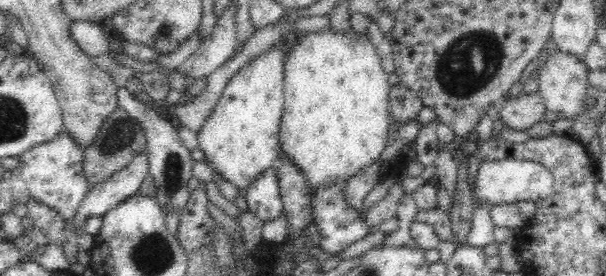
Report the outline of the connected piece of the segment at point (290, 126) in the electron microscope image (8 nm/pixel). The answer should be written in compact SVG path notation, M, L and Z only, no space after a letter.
M332 28L318 30L317 32L299 33L293 36L297 37L298 41L294 43L294 47L288 51L288 57L283 64L283 94L285 102L280 124L280 147L281 151L290 158L300 170L306 174L308 182L310 182L310 191L313 192L318 186L323 186L326 182L342 183L348 180L353 175L356 175L360 170L377 161L386 147L388 134L390 132L390 107L389 107L389 91L390 83L388 82L389 74L382 68L382 57L378 55L374 45L368 39L366 32L357 35L352 29L345 33L337 33Z

